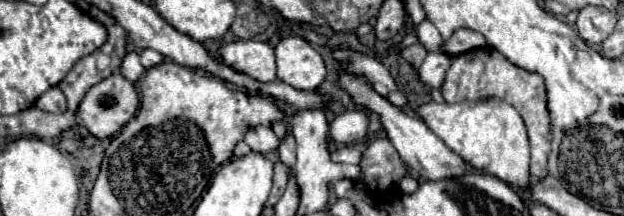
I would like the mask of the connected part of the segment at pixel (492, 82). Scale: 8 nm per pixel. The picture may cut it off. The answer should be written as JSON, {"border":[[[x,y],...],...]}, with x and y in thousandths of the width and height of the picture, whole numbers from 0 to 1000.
{"border":[[[771,218],[771,227],[748,236],[742,255],[720,255],[720,264],[723,264],[723,310],[707,403],[713,468],[736,477],[736,468],[764,468],[777,449],[796,449],[819,477],[845,579],[845,616],[851,653],[851,810],[861,829],[877,819],[877,718],[883,699],[883,569],[880,569],[870,356],[822,301],[800,236],[787,218]]]}

